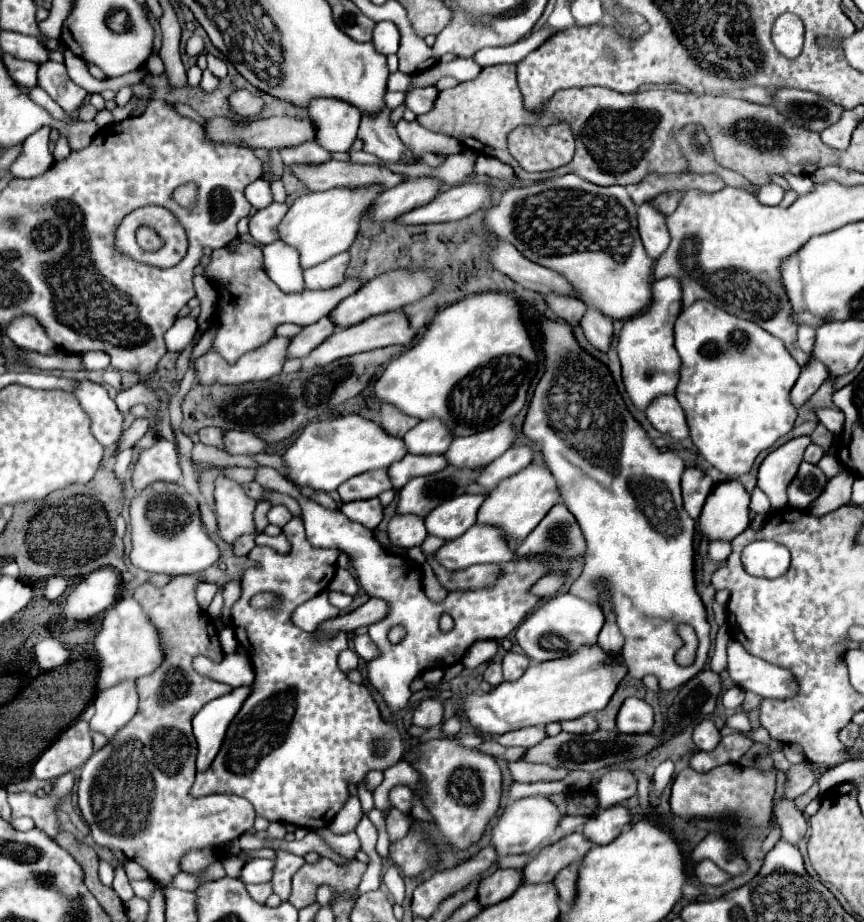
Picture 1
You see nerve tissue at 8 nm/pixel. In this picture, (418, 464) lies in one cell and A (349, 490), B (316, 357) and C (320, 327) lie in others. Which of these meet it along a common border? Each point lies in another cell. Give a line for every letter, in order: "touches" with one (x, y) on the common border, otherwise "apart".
A: touches (389, 478)
B: apart
C: apart

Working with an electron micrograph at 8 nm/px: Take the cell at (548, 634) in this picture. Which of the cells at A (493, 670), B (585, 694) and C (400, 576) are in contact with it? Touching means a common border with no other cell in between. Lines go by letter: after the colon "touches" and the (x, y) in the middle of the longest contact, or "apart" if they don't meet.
A: apart
B: touches (564, 655)
C: touches (527, 614)

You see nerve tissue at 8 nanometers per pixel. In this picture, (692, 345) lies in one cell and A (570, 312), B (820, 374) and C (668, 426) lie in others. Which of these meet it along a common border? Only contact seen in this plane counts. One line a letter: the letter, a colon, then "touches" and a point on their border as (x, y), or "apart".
A: apart
B: touches (791, 390)
C: touches (684, 414)

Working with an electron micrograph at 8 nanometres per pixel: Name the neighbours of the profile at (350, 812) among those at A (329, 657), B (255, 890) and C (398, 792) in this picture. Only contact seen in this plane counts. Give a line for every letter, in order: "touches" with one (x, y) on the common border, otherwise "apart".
A: touches (339, 810)
B: apart
C: apart

